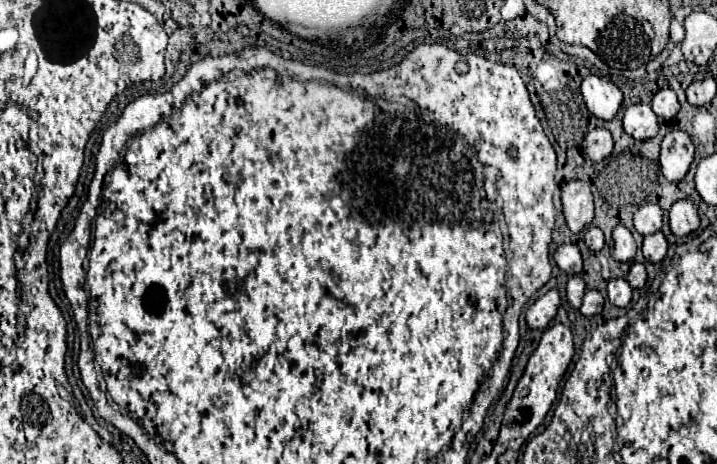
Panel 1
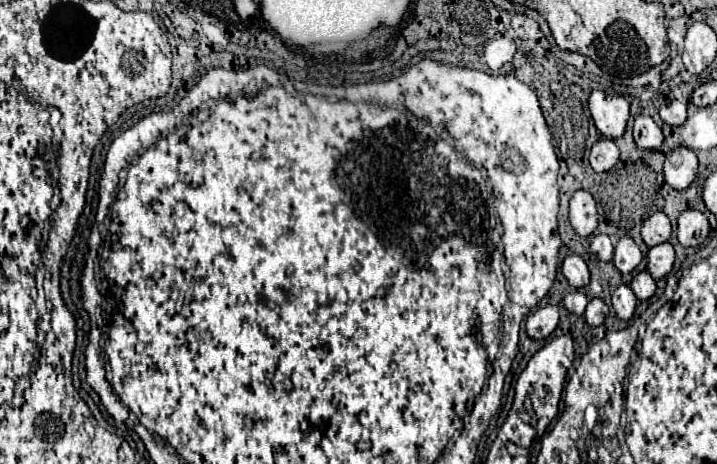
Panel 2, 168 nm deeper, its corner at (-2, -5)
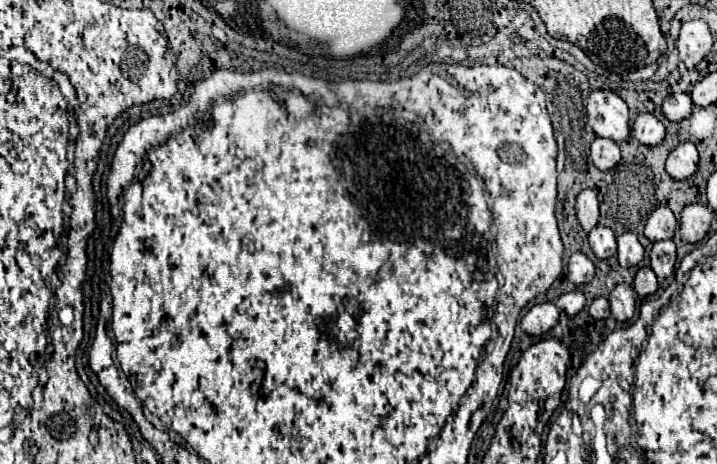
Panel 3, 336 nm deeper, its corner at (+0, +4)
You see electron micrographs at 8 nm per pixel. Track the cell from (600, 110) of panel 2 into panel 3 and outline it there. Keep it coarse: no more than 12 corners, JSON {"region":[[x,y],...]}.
{"region":[[595,90],[587,120],[597,136],[623,142],[629,110],[613,92]]}

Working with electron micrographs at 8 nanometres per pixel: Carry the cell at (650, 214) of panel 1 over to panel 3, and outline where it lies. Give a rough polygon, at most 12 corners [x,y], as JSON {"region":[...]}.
{"region":[[659,206],[645,224],[649,242],[673,238],[677,220]]}

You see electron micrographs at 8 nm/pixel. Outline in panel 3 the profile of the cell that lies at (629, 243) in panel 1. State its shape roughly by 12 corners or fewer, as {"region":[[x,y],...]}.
{"region":[[625,232],[617,238],[619,264],[637,266],[645,250],[635,234]]}

